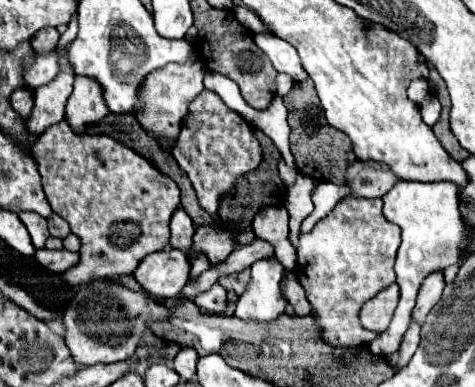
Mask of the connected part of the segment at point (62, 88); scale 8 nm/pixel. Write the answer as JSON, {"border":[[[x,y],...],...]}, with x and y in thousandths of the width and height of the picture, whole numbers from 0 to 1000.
{"border":[[[156,52],[141,65],[139,80],[128,88],[120,134],[126,142],[126,186],[122,196],[97,217],[72,233],[72,284],[63,305],[55,310],[55,331],[80,351],[80,341],[93,341],[97,326],[118,320],[126,305],[135,305],[135,274],[143,248],[152,243],[152,207],[156,207],[156,181],[147,176],[147,160],[139,150],[141,119],[160,98],[164,83],[164,52]]]}

